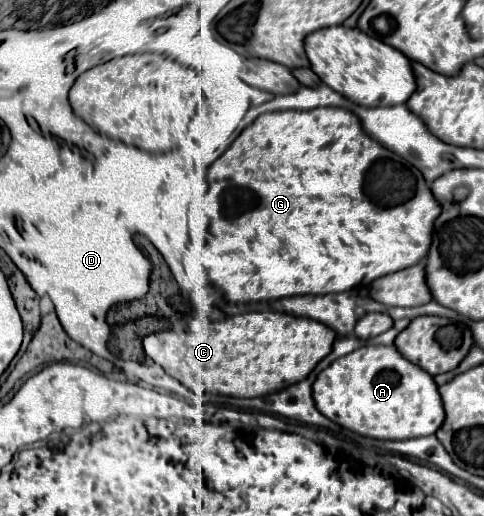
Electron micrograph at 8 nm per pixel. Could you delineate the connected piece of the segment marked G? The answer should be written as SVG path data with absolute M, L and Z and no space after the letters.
M315 108L311 112L271 112L261 114L251 126L247 126L239 138L231 144L231 148L211 164L209 168L209 198L219 200L219 218L211 220L211 238L203 250L201 264L209 276L209 282L223 292L229 302L257 302L257 300L277 300L285 296L299 294L331 294L345 292L362 282L373 282L385 274L399 272L403 268L415 266L427 256L431 244L433 222L441 214L441 206L431 194L425 178L417 168L405 162L401 156L387 150L383 144L377 144L365 130L361 128L359 118L345 108Z

